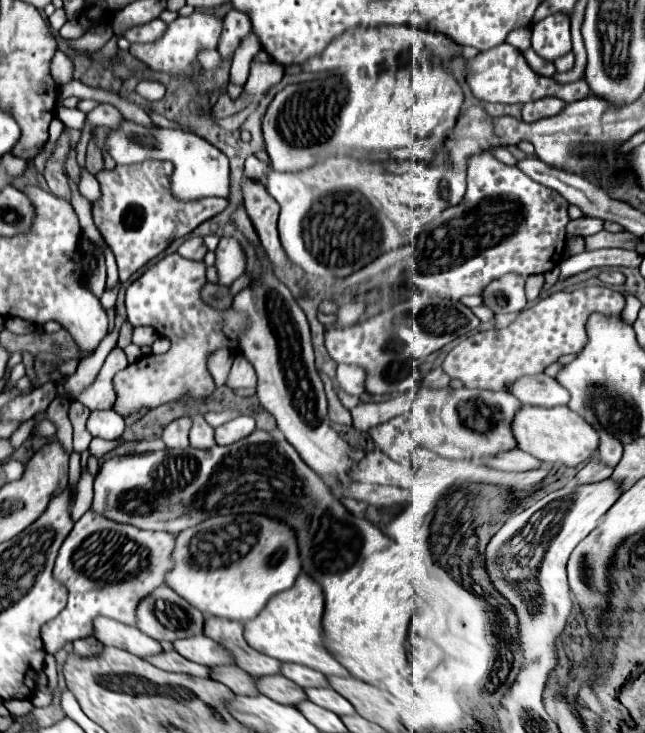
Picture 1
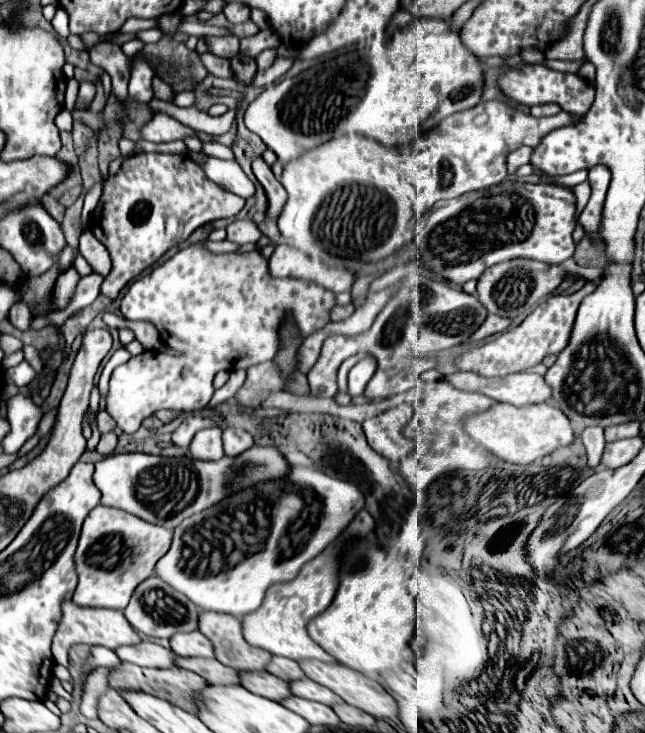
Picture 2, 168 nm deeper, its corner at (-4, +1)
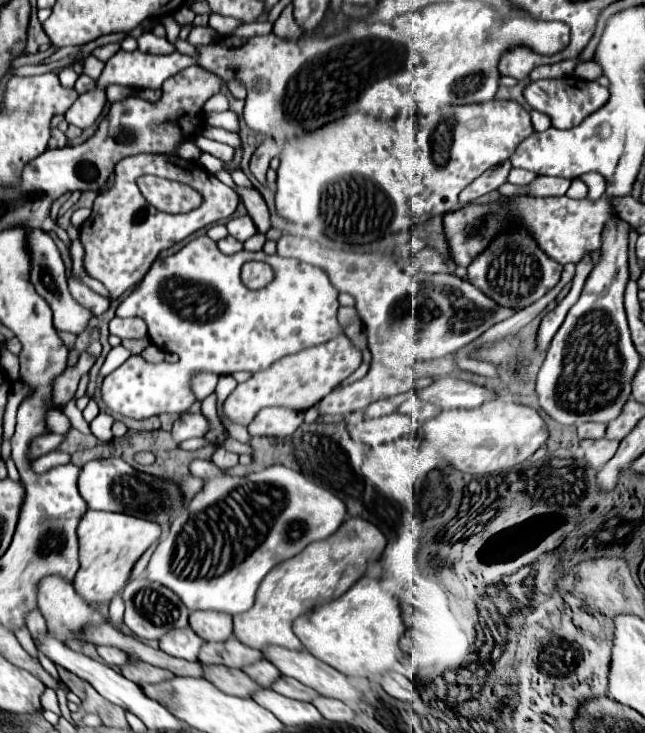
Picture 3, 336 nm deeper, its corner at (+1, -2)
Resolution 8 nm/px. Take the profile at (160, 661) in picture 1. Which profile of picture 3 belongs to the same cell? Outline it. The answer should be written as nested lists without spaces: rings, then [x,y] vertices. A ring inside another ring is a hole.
[[[98,646],[98,654],[104,658],[106,664],[110,666],[122,666],[124,664],[124,650],[114,648],[114,646]]]

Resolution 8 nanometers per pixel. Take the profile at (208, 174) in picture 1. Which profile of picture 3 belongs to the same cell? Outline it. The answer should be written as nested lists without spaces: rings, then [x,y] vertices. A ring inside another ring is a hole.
[[[236,186],[234,188],[236,194],[242,198],[244,206],[248,208],[248,214],[250,218],[254,220],[258,232],[266,232],[270,228],[270,214],[268,214],[268,208],[266,208],[266,202],[264,198],[260,196],[260,192],[256,188],[248,188],[248,186]]]

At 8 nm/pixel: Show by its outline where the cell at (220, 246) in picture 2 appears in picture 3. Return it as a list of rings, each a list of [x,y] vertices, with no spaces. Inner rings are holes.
[[[226,236],[226,238],[222,238],[222,240],[218,242],[218,248],[220,248],[220,252],[224,252],[224,254],[234,254],[234,252],[240,252],[240,250],[242,250],[242,242],[234,240],[232,236]]]

